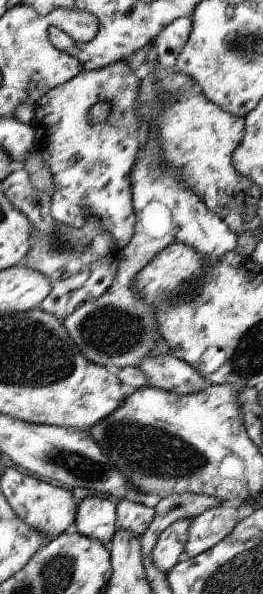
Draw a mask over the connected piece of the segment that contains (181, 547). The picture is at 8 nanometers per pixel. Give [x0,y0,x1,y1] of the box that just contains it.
[151,517,195,573]

